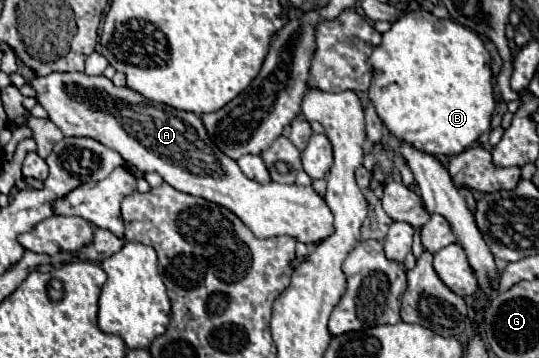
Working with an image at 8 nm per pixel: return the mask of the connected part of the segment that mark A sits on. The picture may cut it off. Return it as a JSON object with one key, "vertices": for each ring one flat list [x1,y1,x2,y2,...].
{"vertices":[[52,72,48,76,34,76,30,86,36,90,36,100,48,112,50,120,62,130,64,136,72,138,94,138,108,146,110,150,118,152,126,164,136,166,140,172,158,172,164,182,174,186,180,192,190,196,200,196,208,202,220,204,234,212,258,238,272,238,288,234,304,244,316,244,318,240,328,238,332,234,332,212,328,210,324,198,312,190,312,186,296,186,296,184,258,184,242,174,238,164,212,146,200,116,184,110,170,108,166,104,158,104,146,100,144,96,136,94,128,88,116,88,106,76,86,76,84,72]]}

